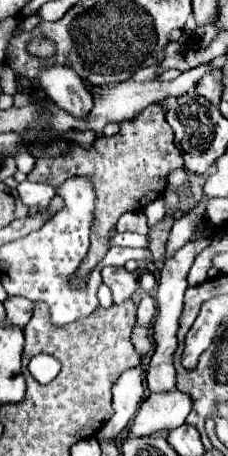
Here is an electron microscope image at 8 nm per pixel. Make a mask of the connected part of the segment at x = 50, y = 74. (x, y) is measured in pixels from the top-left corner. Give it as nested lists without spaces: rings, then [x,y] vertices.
[[[55,64],[43,70],[39,84],[55,104],[67,110],[67,114],[71,112],[75,118],[85,118],[91,112],[93,98],[81,78],[67,64]]]

